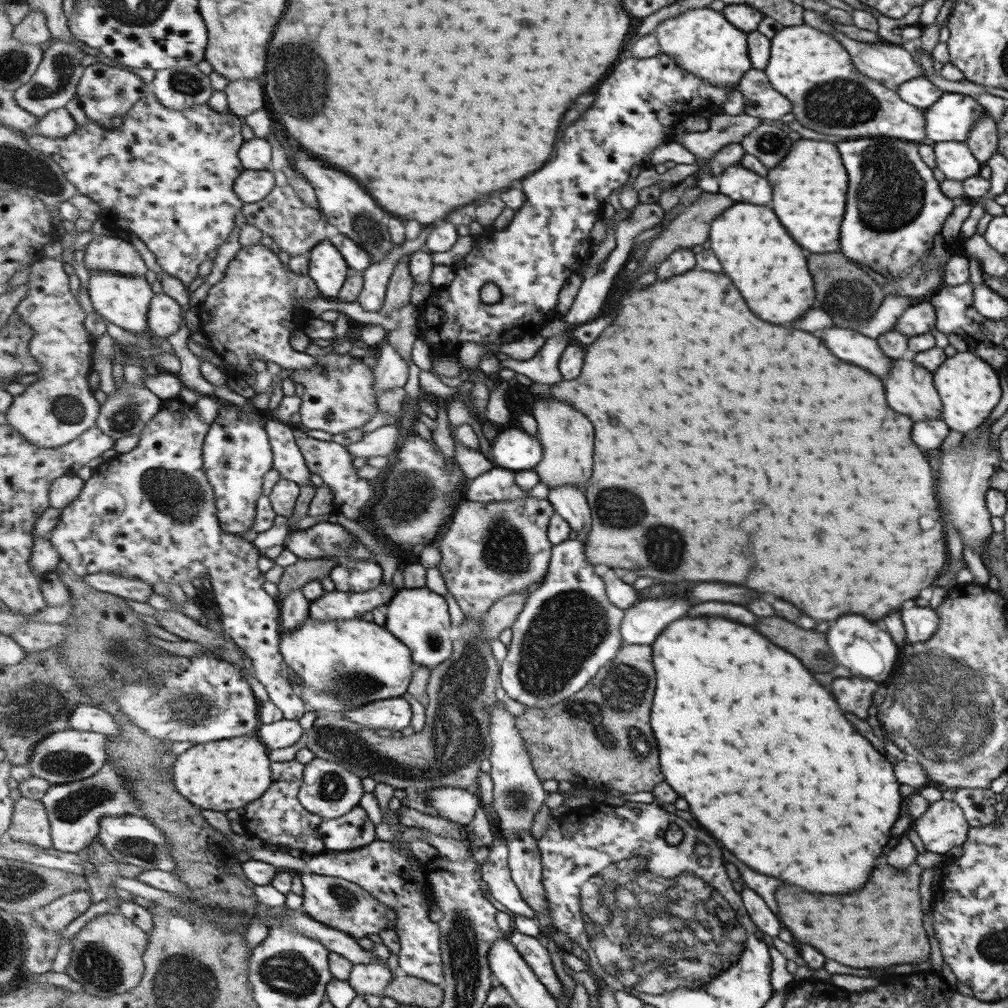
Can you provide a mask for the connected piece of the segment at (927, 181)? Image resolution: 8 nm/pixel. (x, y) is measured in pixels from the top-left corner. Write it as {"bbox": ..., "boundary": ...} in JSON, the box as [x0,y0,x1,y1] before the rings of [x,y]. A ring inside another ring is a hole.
{"bbox":[837,137,972,278],"boundary":[[[887,137],[859,138],[837,144],[849,178],[845,214],[839,226],[838,250],[849,262],[867,266],[882,277],[898,278],[907,274],[920,260],[920,256],[932,248],[933,237],[940,233],[944,220],[952,213],[953,208],[972,202],[967,197],[951,200],[941,193],[932,170],[918,155],[918,145],[897,139],[889,140]]]}

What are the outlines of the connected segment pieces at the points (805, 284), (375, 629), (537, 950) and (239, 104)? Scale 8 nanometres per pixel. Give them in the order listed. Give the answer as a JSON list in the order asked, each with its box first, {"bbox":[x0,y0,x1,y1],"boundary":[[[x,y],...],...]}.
[{"bbox":[711,203,815,324],"boundary":[[[735,203],[733,208],[728,208],[725,214],[721,214],[721,218],[717,218],[717,222],[713,222],[711,242],[715,254],[719,254],[719,260],[723,262],[725,272],[733,278],[733,282],[737,282],[737,288],[741,294],[745,294],[745,302],[749,302],[749,310],[753,310],[757,318],[765,318],[769,324],[791,324],[811,308],[815,292],[805,266],[805,256],[767,206]]]},{"bbox":[280,616,413,714],"boundary":[[[310,616],[299,628],[282,633],[280,651],[286,666],[293,668],[301,678],[297,693],[305,701],[307,712],[324,710],[343,714],[378,700],[403,697],[413,681],[411,650],[387,626],[373,621],[357,618],[325,622]]]},{"bbox":[508,929,563,1000],"boundary":[[[514,929],[510,931],[508,939],[517,947],[517,950],[520,950],[541,982],[544,982],[544,985],[556,996],[557,1000],[561,1000],[563,984],[555,972],[553,958],[551,958],[544,942],[540,938],[522,934]]]},{"bbox":[224,80,267,118],"boundary":[[[233,80],[224,90],[228,101],[228,110],[242,118],[253,114],[260,108],[265,108],[267,94],[264,81]]]}]

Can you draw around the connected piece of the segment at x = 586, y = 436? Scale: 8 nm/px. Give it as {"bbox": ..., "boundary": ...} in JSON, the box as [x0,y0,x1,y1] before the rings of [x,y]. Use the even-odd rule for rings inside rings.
{"bbox":[531,396,595,490],"boundary":[[[555,396],[536,399],[531,414],[537,422],[537,436],[543,446],[544,460],[535,468],[542,482],[550,488],[570,484],[585,490],[593,476],[593,450],[595,450],[593,422],[579,410],[557,400]]]}

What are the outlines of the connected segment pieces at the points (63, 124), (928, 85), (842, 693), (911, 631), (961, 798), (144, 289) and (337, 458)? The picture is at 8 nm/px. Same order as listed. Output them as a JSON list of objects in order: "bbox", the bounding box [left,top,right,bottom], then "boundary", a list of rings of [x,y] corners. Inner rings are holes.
[{"bbox":[27,107,78,138],"boundary":[[[67,107],[57,108],[42,116],[36,127],[33,127],[27,134],[28,137],[40,134],[49,138],[65,138],[75,132],[78,122],[73,118]]]},{"bbox":[895,76,943,111],"boundary":[[[923,76],[901,82],[895,91],[903,102],[922,111],[935,104],[943,93],[940,88]]]},{"bbox":[831,678,877,718],"boundary":[[[835,678],[831,692],[843,712],[851,712],[859,718],[867,718],[867,708],[877,686],[871,680],[861,678]]]},{"bbox":[901,606,938,643],"boundary":[[[911,606],[901,612],[901,620],[905,626],[905,642],[920,643],[937,630],[938,614],[929,606]]]},{"bbox":[952,788,997,827],"boundary":[[[961,788],[953,790],[952,801],[962,810],[970,827],[984,827],[997,818],[995,816],[994,792],[988,789]]]},{"bbox":[88,270,156,335],"boundary":[[[91,270],[88,294],[96,313],[107,322],[117,325],[135,335],[147,332],[149,325],[149,307],[156,293],[143,276],[123,276],[118,272]]]},{"bbox":[294,425,377,520],"boundary":[[[296,425],[294,429],[297,445],[300,447],[301,453],[306,458],[306,463],[312,473],[318,474],[323,478],[323,482],[329,486],[334,494],[333,508],[343,514],[346,518],[355,520],[361,514],[365,514],[367,504],[375,498],[377,494],[377,486],[373,480],[359,478],[357,469],[353,467],[353,456],[345,446],[338,444],[333,440],[323,441],[317,438],[311,438],[305,433],[305,429]]]}]

